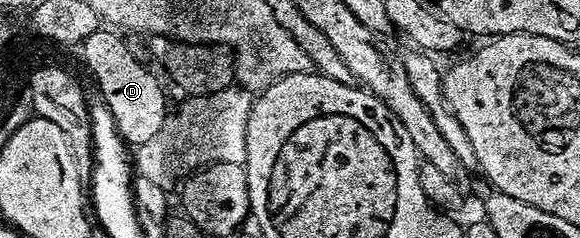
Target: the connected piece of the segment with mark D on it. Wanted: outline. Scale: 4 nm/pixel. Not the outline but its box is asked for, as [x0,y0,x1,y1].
[82,30,166,146]

